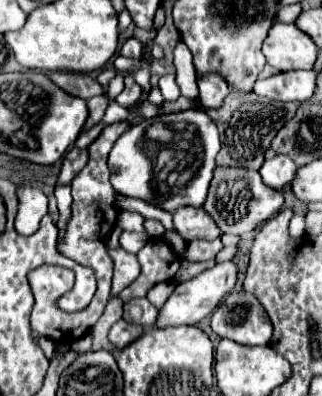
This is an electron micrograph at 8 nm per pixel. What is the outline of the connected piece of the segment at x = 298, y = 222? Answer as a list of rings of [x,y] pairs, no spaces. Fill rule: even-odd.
[[[294,215],[289,223],[289,233],[294,239],[300,239],[305,235],[305,216]]]

